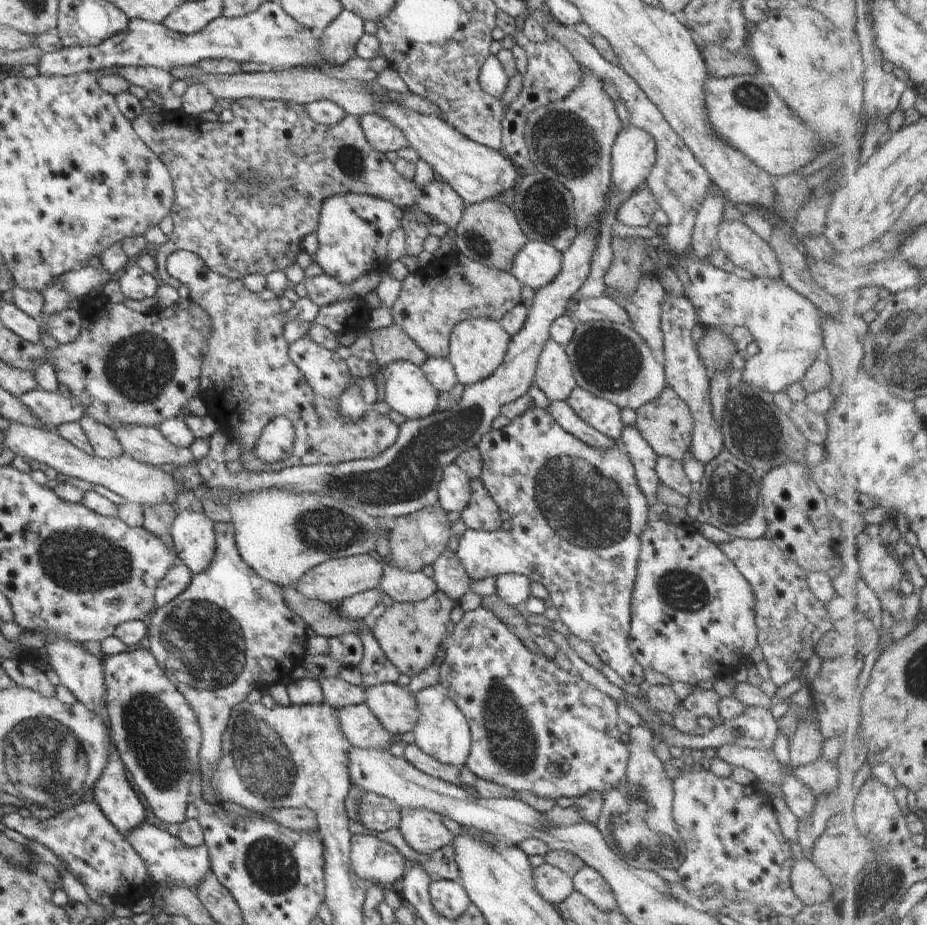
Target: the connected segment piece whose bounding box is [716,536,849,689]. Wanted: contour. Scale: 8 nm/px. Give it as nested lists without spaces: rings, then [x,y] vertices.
[[[767,536],[759,539],[732,539],[730,542],[716,544],[728,560],[742,573],[754,591],[755,623],[757,624],[757,645],[762,649],[764,661],[770,669],[770,680],[776,688],[800,676],[806,661],[814,656],[821,638],[832,629],[847,623],[849,618],[844,610],[830,610],[814,596],[807,583],[807,572],[790,560],[774,541]]]

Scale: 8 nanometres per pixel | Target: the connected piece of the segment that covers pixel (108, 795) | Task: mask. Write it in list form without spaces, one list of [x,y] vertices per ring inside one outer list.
[[[111,736],[105,769],[94,783],[92,800],[127,838],[127,832],[144,821],[144,806],[127,781],[126,767]]]

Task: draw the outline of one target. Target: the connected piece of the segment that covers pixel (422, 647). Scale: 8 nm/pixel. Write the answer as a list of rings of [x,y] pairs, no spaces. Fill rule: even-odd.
[[[436,591],[423,601],[396,603],[387,600],[387,608],[376,619],[372,626],[372,634],[382,648],[387,659],[398,668],[402,674],[415,677],[434,663],[438,647],[446,634],[446,628],[451,620],[450,611],[455,604],[442,591]]]

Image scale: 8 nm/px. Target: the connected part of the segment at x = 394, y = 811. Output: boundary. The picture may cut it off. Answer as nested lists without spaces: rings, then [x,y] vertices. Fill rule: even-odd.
[[[366,791],[360,802],[360,820],[362,825],[376,832],[386,832],[398,828],[401,816],[399,806],[389,798]]]

